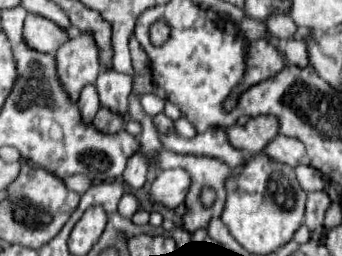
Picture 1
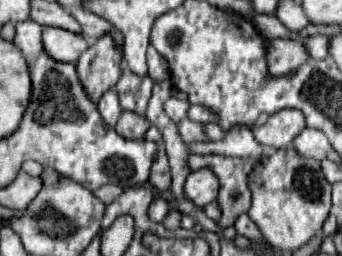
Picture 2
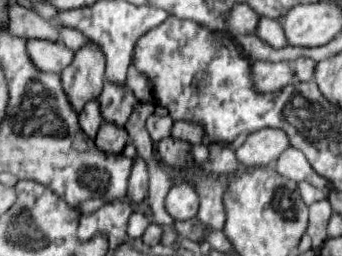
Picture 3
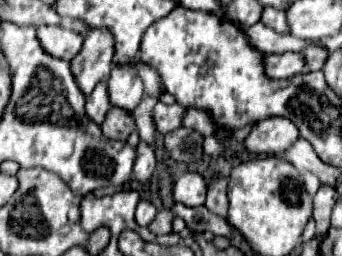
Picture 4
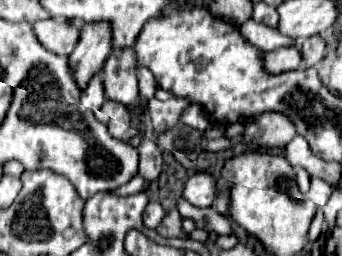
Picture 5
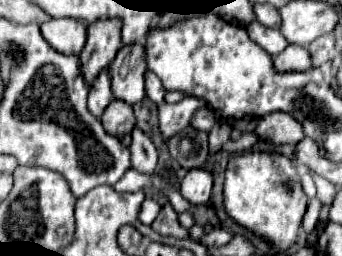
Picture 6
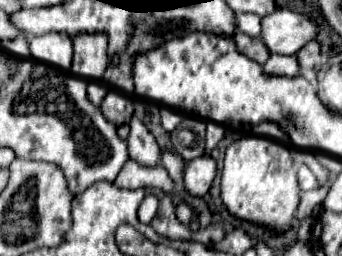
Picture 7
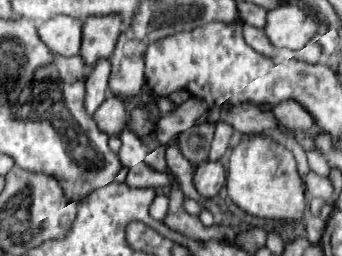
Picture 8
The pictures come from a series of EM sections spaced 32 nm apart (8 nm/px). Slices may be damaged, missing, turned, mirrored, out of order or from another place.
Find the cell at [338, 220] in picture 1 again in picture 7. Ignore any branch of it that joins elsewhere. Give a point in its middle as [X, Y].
[339, 194]

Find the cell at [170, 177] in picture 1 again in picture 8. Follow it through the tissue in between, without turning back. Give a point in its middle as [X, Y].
[208, 179]

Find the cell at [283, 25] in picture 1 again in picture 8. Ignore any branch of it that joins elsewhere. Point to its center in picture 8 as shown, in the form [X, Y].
[255, 16]

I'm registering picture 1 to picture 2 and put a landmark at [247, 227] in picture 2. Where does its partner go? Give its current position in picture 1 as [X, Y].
[218, 228]

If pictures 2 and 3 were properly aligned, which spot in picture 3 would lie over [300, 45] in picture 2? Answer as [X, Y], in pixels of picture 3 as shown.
[282, 66]

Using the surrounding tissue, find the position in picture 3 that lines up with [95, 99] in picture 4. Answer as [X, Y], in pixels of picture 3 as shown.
[88, 110]

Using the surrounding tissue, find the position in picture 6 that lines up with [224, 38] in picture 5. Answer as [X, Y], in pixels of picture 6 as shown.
[230, 41]

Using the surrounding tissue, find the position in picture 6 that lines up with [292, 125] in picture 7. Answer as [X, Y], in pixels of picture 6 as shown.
[306, 111]

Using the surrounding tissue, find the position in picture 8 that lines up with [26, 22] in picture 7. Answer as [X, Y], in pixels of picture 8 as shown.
[34, 8]

